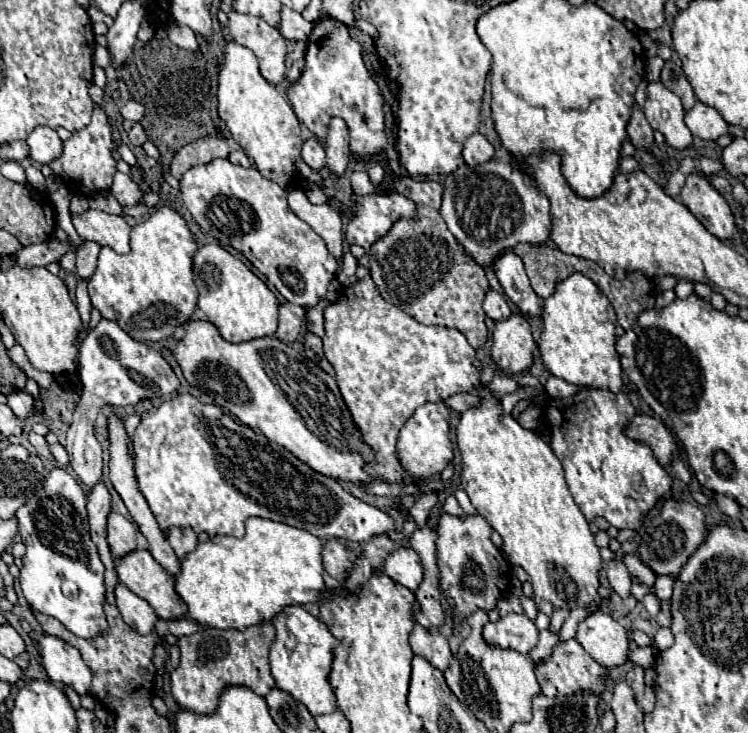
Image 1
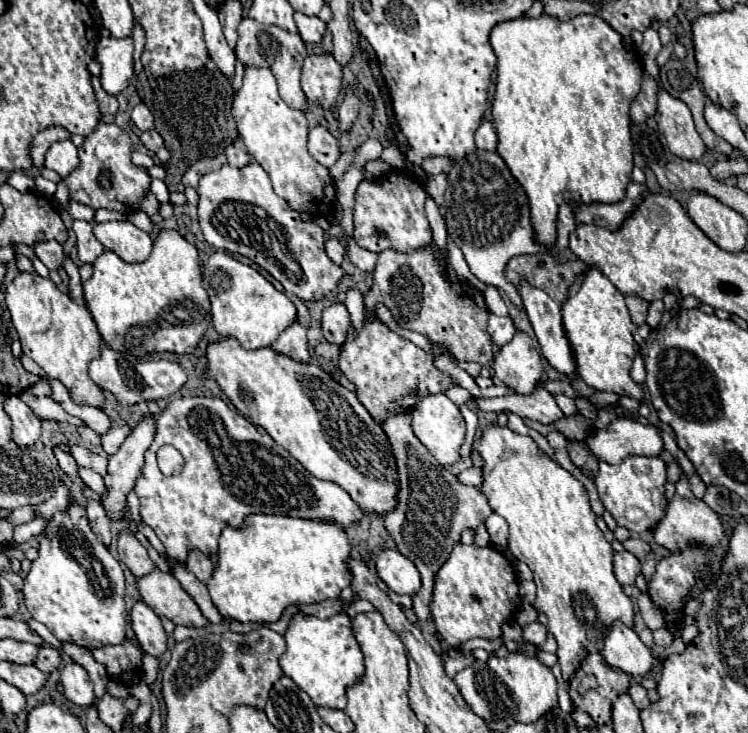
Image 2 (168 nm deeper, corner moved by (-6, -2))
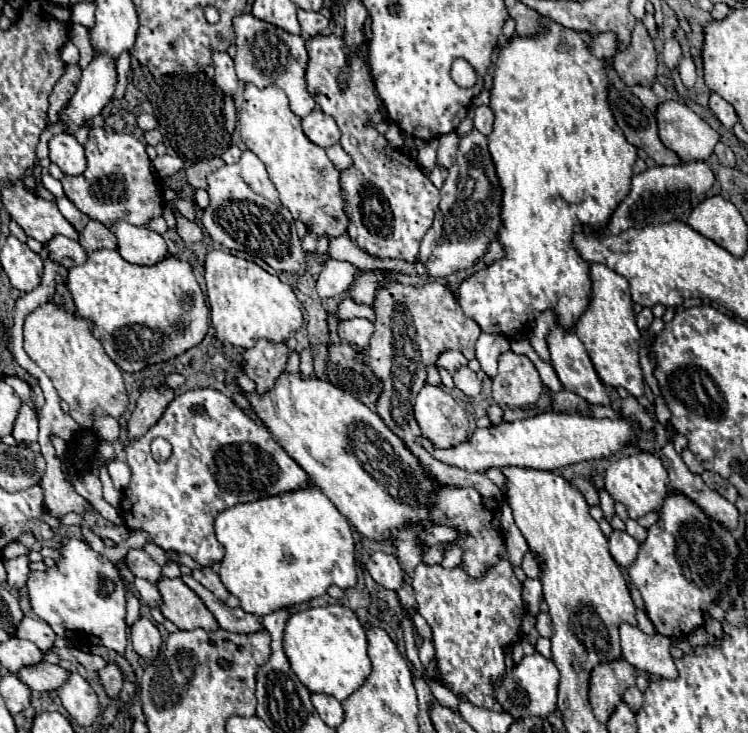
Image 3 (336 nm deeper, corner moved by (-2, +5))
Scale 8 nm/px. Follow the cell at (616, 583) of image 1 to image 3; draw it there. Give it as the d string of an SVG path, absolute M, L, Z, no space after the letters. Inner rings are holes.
M612 532L610 536L610 554L618 566L628 568L638 556L638 542L626 532Z

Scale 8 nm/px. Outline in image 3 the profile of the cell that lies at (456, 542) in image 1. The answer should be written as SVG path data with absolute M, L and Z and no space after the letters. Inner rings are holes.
M502 556L486 568L482 578L470 576L462 566L444 568L442 564L418 564L412 580L418 614L426 618L434 632L438 672L446 686L468 698L474 706L500 712L492 698L492 682L506 674L504 652L520 638L520 620L526 612L522 602L522 582L514 576L512 564Z

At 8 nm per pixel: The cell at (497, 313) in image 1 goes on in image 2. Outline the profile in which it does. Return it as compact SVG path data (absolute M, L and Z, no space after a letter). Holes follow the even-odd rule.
M490 313L488 333L490 333L492 345L502 347L502 345L506 345L506 343L514 337L516 327L514 327L514 323L512 323L512 319L510 319L510 317L498 317L498 315Z

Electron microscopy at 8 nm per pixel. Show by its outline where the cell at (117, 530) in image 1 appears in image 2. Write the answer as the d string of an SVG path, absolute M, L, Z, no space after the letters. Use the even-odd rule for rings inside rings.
M124 531L118 537L118 555L120 561L126 563L126 567L136 575L144 577L156 569L152 559L148 557L146 549L140 545L140 541L134 537L132 531Z

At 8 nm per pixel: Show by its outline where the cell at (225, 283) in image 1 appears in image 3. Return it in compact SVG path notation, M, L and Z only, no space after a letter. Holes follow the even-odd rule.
M212 250L206 254L204 268L212 326L220 340L238 348L252 348L260 338L286 342L302 326L300 302L292 286L282 284L278 276L268 274L258 264L224 250Z

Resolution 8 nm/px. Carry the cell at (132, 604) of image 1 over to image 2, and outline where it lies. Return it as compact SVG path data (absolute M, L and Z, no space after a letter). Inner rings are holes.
M136 601L130 613L130 623L144 653L160 657L166 651L166 631L162 629L160 617L148 605Z

